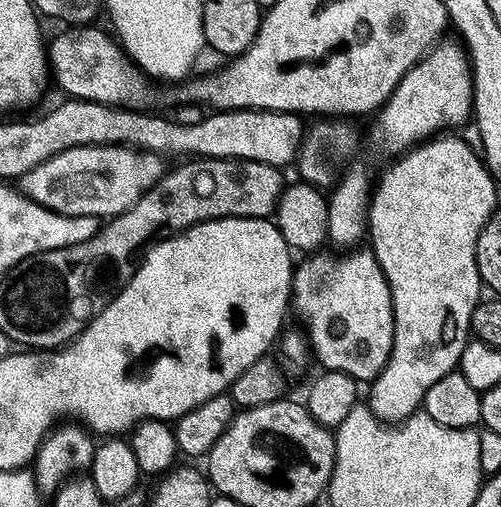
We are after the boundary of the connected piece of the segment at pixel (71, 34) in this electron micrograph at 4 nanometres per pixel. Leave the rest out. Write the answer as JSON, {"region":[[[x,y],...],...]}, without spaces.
{"region":[[[69,25],[47,43],[47,58],[52,82],[58,83],[66,96],[87,103],[108,104],[112,108],[149,109],[157,91],[152,87],[150,76],[146,75],[128,55],[125,54],[120,42],[111,37],[108,30],[100,31],[97,25]]]}

